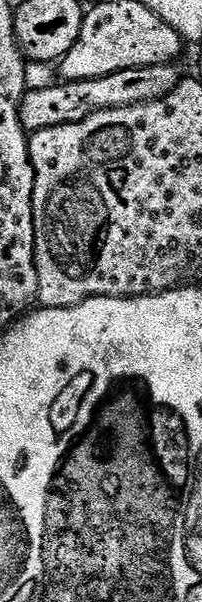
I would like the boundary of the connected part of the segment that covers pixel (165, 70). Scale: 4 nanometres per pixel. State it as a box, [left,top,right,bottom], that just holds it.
[20,61,184,130]

